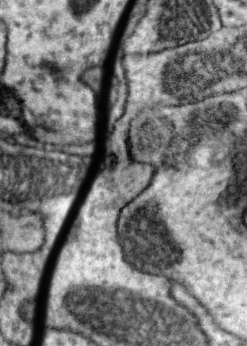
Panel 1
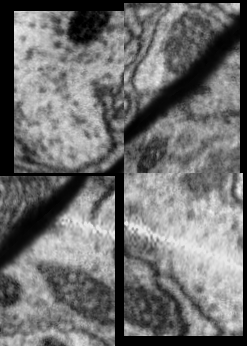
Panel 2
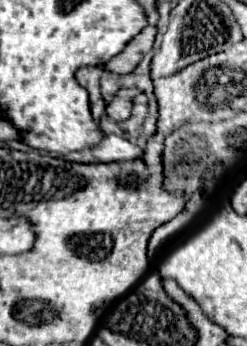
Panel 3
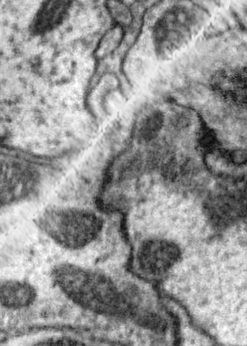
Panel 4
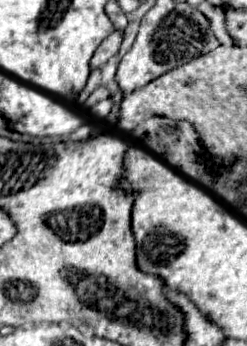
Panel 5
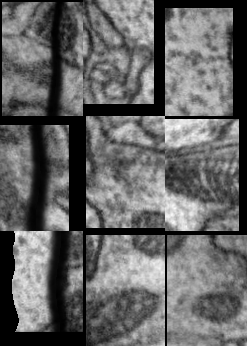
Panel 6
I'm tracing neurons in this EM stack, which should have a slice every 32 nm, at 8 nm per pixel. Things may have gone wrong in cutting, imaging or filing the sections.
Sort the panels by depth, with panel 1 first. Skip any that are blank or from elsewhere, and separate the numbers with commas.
1, 3, 6, 2, 5, 4

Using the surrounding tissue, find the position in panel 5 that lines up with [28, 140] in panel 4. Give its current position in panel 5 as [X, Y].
[40, 125]

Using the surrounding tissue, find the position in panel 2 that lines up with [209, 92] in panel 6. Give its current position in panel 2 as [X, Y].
[31, 104]

